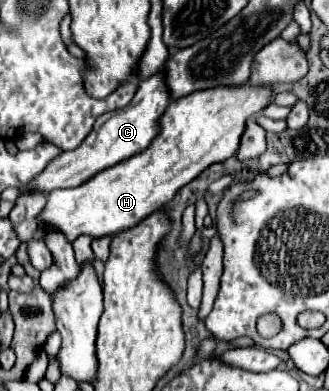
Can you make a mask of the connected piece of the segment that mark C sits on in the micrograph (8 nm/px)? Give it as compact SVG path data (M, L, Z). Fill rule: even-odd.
M156 73L150 79L140 81L140 87L138 87L136 95L132 97L130 105L126 105L124 109L108 111L102 117L98 117L90 135L76 149L64 151L60 157L50 161L50 165L22 191L42 189L48 193L48 191L62 189L62 187L76 187L76 185L82 185L84 181L88 181L90 177L94 177L96 173L100 173L102 169L108 169L108 167L140 153L156 137L158 117L162 117L162 113L166 111L168 101L170 101L170 95L166 93L166 83L164 83L162 73Z

